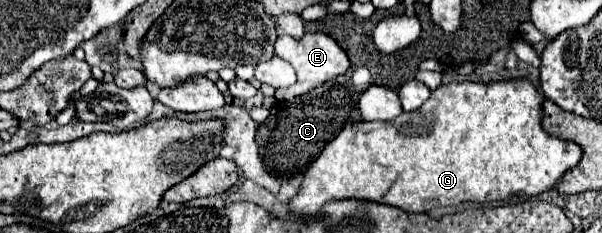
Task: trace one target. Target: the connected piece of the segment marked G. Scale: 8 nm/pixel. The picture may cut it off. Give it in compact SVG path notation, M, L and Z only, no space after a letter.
M509 79L509 81L491 81L491 83L473 83L473 81L463 81L463 83L455 83L453 85L439 85L435 91L431 91L431 97L427 99L427 103L423 103L423 107L419 107L413 113L401 113L397 119L393 121L359 121L359 123L351 123L347 125L317 157L317 161L307 169L305 177L303 177L303 185L301 191L291 199L289 209L293 213L299 215L317 215L321 211L321 207L327 201L333 199L367 199L367 201L379 201L379 203L387 203L387 205L395 205L401 207L405 211L417 213L417 211L429 211L431 207L439 207L439 205L457 205L461 201L475 201L475 203L489 203L489 201L503 201L509 199L513 195L525 195L525 197L533 197L539 195L543 191L553 189L559 179L565 175L565 171L569 171L571 167L575 167L581 157L583 151L577 143L573 141L563 141L557 137L551 137L549 133L543 131L541 127L541 119L543 119L543 103L545 97L539 89L533 87L533 83L529 79Z

